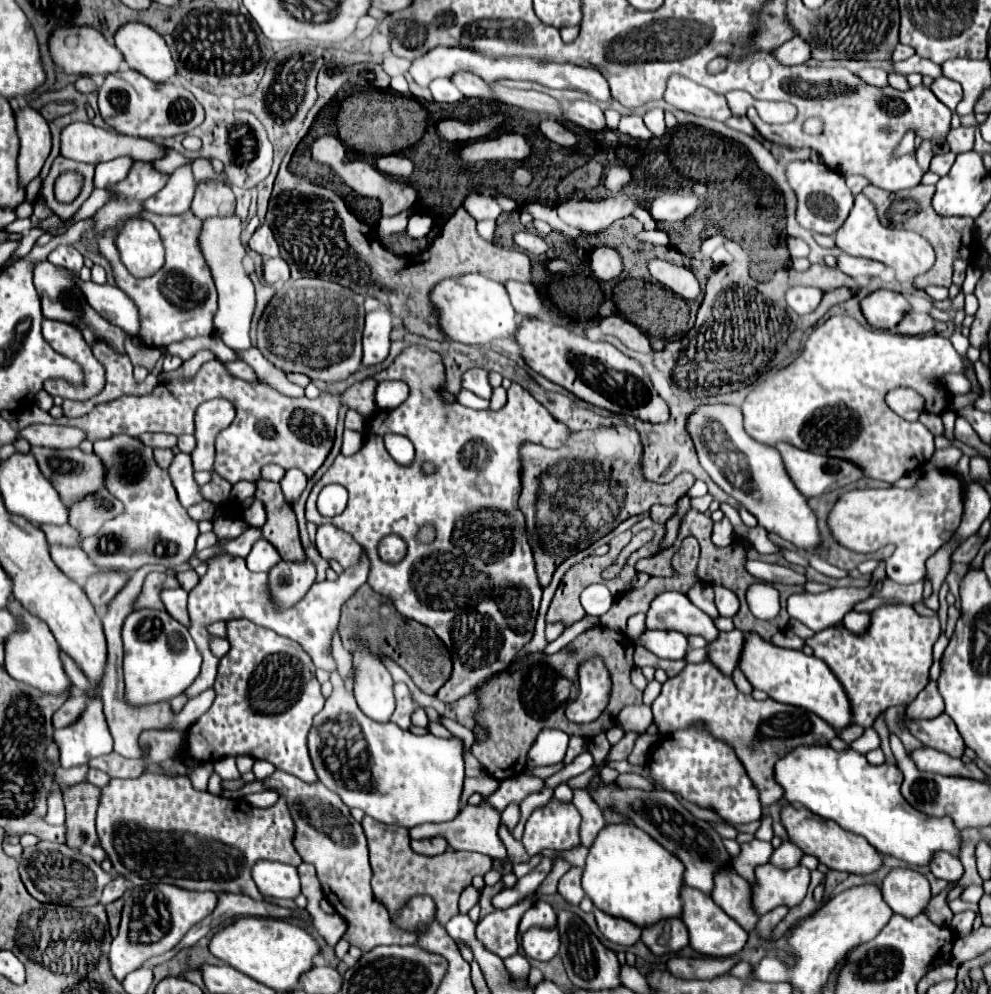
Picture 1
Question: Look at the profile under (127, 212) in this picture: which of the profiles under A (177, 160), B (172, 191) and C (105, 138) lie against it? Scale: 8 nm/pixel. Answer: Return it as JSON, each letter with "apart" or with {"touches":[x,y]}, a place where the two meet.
{"A":{"touches":[159,170]},"B":{"touches":[157,192]},"C":{"touches":[144,160]}}

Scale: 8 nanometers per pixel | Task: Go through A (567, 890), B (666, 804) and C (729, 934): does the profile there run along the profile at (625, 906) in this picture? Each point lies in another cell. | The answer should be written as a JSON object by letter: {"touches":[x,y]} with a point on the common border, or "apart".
{"A":{"touches":[581,883]},"B":{"touches":[665,849]},"C":{"touches":[681,901]}}

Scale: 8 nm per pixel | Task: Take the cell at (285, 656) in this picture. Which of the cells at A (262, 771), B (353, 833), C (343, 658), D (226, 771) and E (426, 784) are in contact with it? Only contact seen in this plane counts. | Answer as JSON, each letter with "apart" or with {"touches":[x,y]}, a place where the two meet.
{"A":{"touches":[267,761]},"B":{"touches":[297,776]},"C":"apart","D":{"touches":[223,758]},"E":{"touches":[306,740]}}

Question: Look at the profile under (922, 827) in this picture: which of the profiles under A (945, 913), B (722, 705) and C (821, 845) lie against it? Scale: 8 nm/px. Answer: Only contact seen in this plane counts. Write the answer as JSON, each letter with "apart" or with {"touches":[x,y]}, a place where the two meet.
{"A":"apart","B":{"touches":[786,755]},"C":{"touches":[844,829]}}

